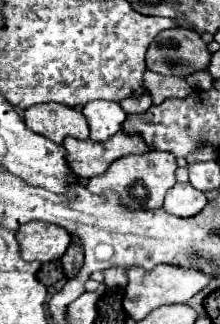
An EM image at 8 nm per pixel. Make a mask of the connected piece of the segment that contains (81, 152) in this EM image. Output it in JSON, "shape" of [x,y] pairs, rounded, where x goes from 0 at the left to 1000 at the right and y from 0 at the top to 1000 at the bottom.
{"shape":[[[536,407],[527,420],[509,420],[509,432],[473,444],[300,426],[282,451],[300,457],[300,500],[318,525],[364,549],[418,549],[436,537],[464,537],[527,488],[682,463],[645,432],[618,432],[618,420],[582,420],[564,407]]]}

